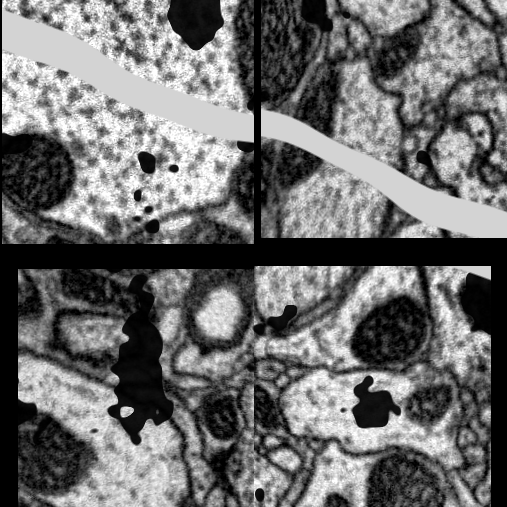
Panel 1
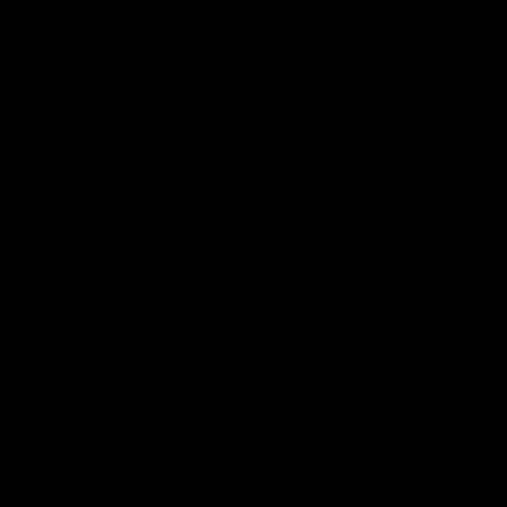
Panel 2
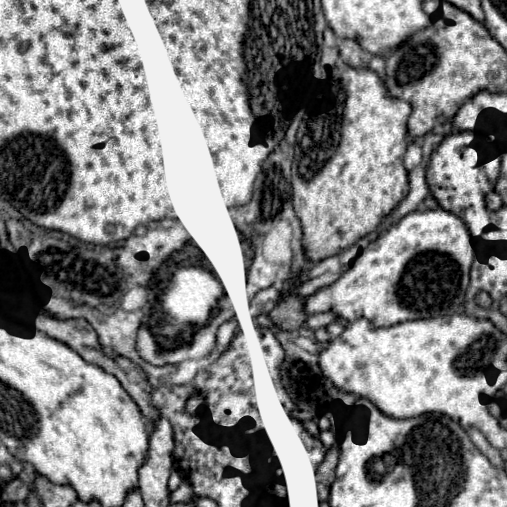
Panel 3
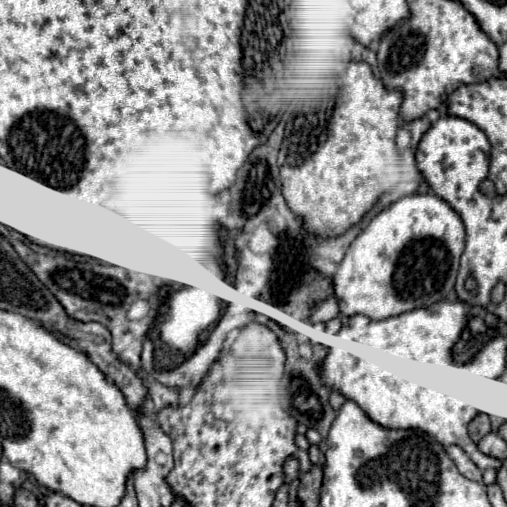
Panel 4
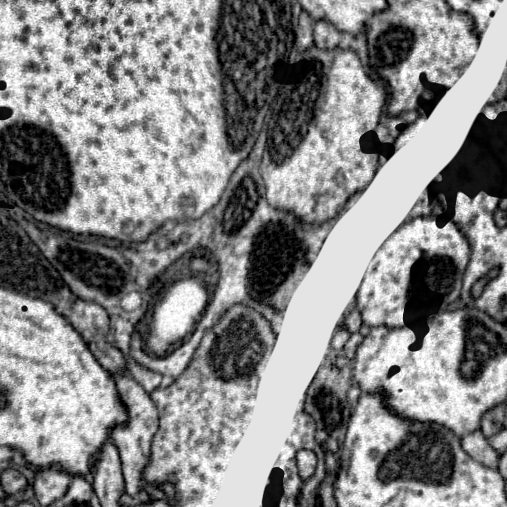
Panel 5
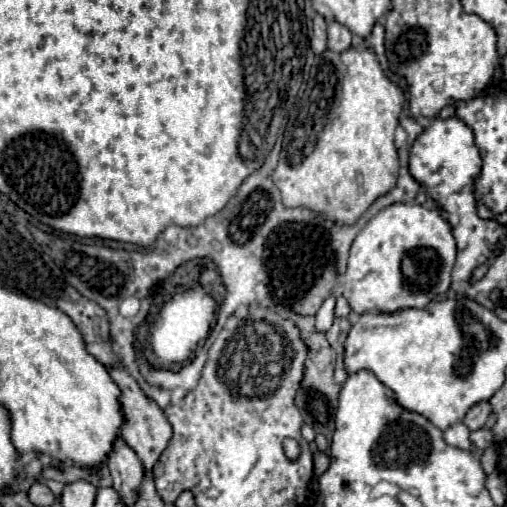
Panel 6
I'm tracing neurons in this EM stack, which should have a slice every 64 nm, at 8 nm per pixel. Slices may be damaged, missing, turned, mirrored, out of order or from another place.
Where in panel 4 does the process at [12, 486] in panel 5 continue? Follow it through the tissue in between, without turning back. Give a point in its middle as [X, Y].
[25, 503]

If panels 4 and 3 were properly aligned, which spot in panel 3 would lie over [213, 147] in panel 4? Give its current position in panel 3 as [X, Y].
[229, 165]

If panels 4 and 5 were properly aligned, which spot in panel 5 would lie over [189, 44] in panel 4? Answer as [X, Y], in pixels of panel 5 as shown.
[161, 50]

